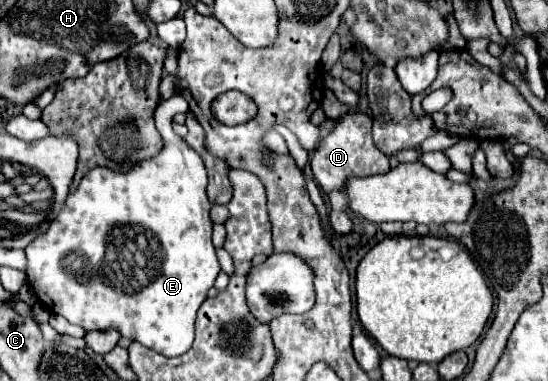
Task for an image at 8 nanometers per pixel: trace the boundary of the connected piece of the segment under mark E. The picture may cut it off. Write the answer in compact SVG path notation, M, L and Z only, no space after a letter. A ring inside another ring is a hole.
M175 93L155 109L157 131L163 137L161 151L151 157L133 163L127 171L109 167L91 169L79 183L77 191L67 197L63 211L49 225L47 233L39 235L25 249L27 253L27 281L35 291L43 307L55 315L63 315L69 323L83 327L85 331L117 329L121 337L139 341L141 345L165 355L179 357L193 343L193 323L197 309L207 299L221 267L211 243L211 203L207 199L207 171L201 157L171 127L173 115L187 113L187 101ZM133 225L143 227L149 233L147 249L139 249L137 243L111 245L109 235L113 229L129 229ZM113 275L133 277L133 285Z

